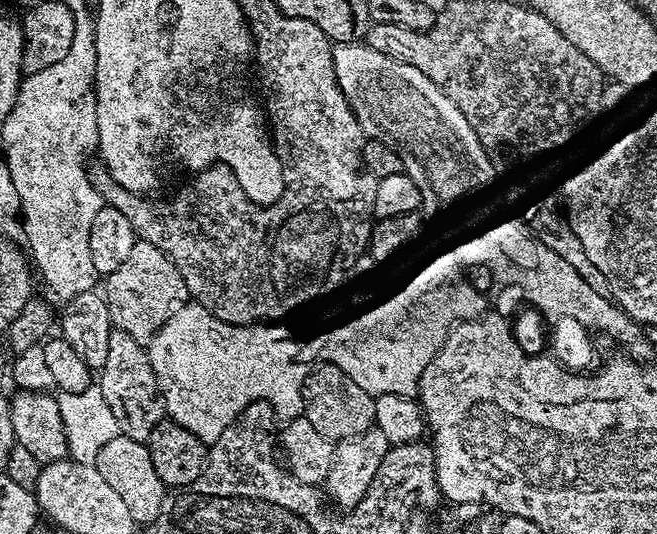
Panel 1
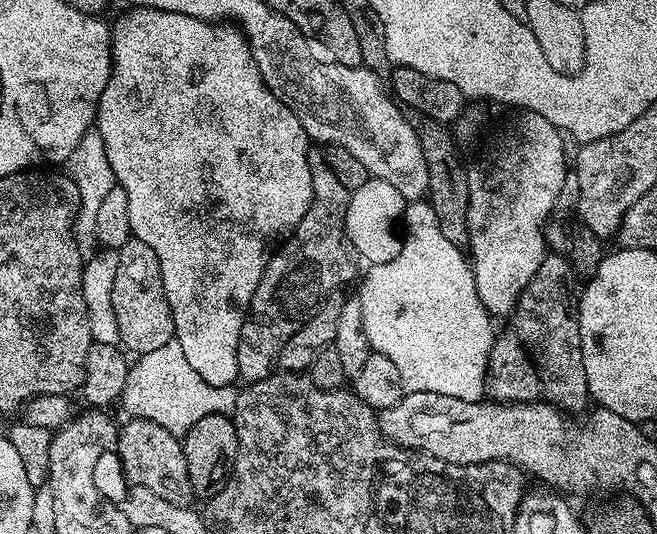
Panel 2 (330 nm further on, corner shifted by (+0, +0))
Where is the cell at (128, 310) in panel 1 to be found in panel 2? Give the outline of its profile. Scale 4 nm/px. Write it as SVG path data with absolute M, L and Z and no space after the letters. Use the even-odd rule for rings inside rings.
M133 238L118 249L118 274L114 274L112 279L112 305L120 331L119 343L125 344L123 347L129 353L162 350L173 343L176 327L170 302L166 302L166 290L162 286L158 254L154 254L146 242Z

